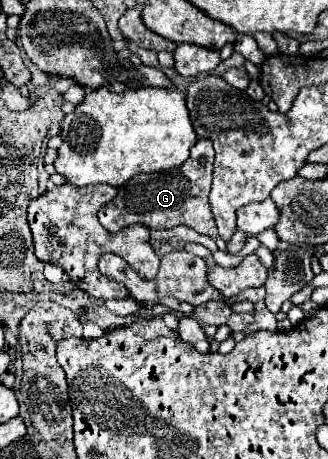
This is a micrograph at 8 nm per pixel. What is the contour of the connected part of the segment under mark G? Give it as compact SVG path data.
M199 139L191 147L191 157L181 167L161 173L143 173L119 187L119 195L99 211L99 221L111 233L117 233L127 225L141 223L149 229L173 229L177 225L187 225L197 233L217 237L217 227L207 203L207 195L211 191L211 175L213 145L209 139Z

